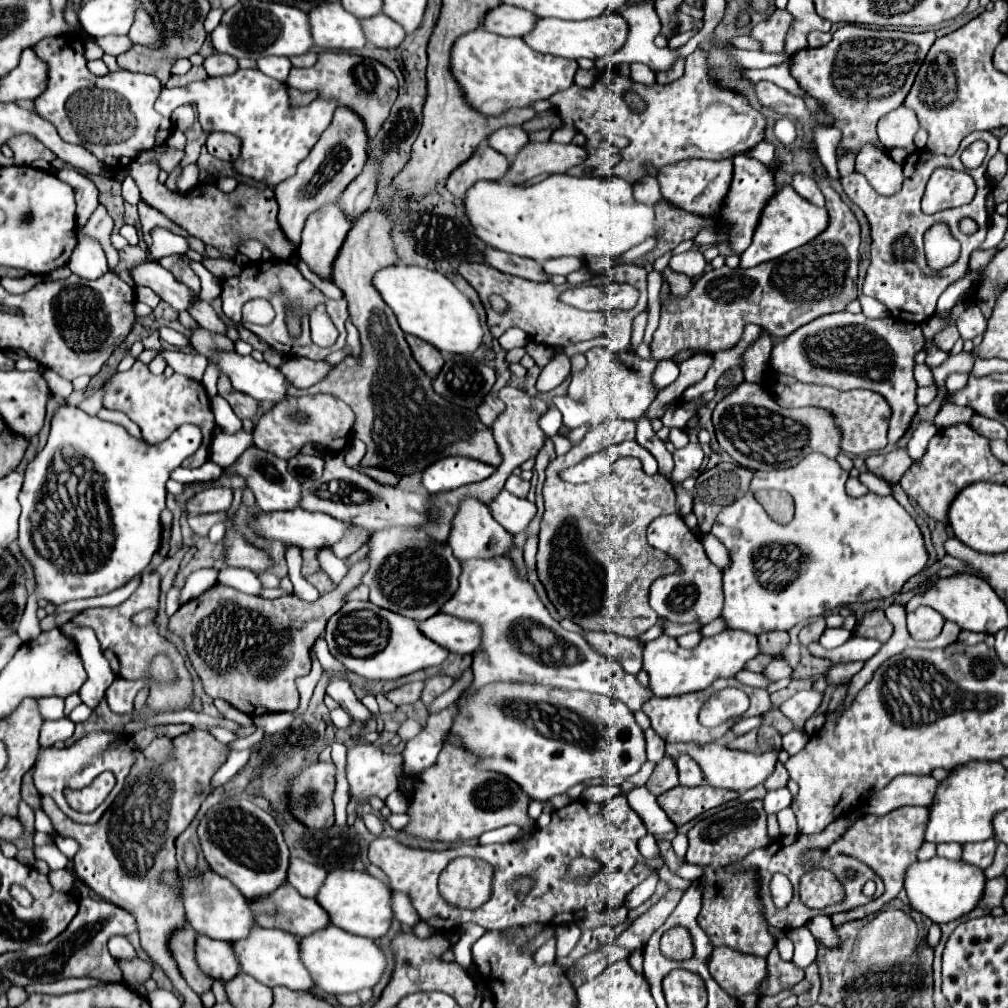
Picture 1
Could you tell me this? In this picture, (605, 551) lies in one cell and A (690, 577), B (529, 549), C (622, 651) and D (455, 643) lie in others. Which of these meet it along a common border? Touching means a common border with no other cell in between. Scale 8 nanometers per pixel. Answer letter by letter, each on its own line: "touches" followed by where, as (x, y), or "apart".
A: touches (647, 539)
B: touches (536, 551)
C: touches (616, 634)
D: apart

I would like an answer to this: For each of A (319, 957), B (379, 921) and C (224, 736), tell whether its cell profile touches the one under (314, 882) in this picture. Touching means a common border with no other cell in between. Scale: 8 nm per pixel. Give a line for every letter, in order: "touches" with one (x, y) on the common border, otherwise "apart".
A: apart
B: touches (320, 886)
C: apart

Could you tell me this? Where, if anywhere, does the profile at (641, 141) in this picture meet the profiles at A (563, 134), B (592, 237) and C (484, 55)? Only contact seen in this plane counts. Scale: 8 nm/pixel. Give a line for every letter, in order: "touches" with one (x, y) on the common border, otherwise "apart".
A: touches (572, 126)
B: touches (612, 176)
C: touches (552, 95)

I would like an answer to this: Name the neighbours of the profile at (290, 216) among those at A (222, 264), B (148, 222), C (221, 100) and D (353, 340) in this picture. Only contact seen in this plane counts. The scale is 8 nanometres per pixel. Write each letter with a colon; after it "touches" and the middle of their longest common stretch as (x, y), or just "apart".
A: apart
B: apart
C: touches (310, 150)
D: apart

